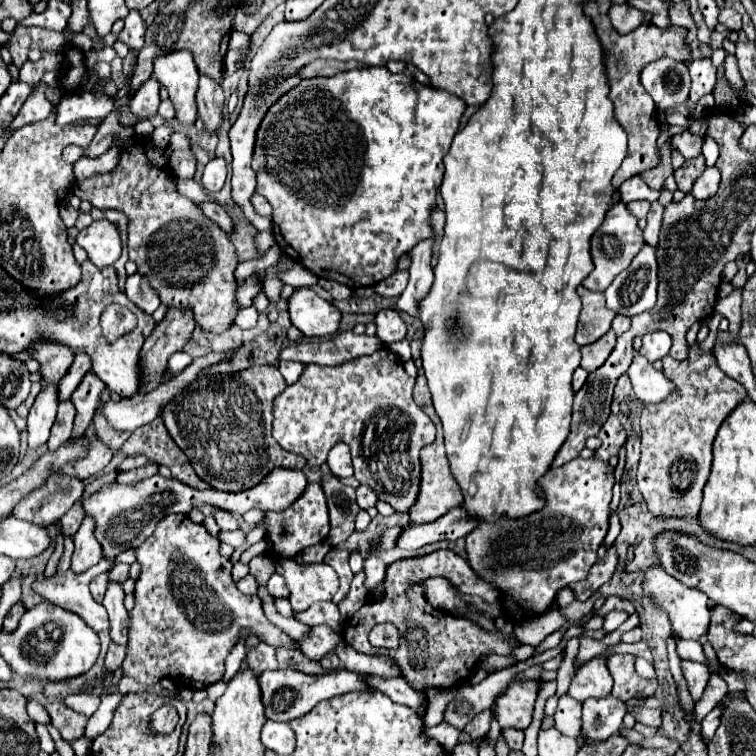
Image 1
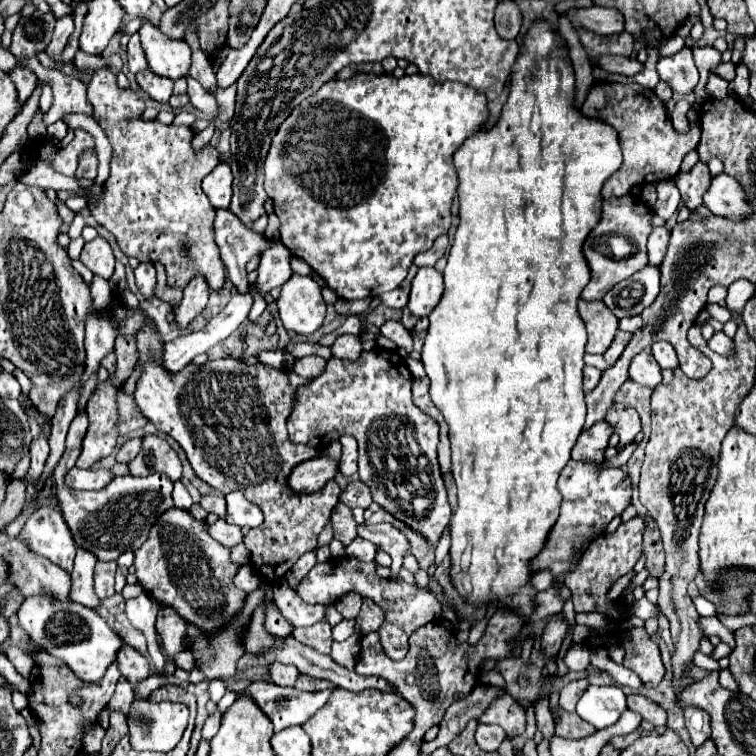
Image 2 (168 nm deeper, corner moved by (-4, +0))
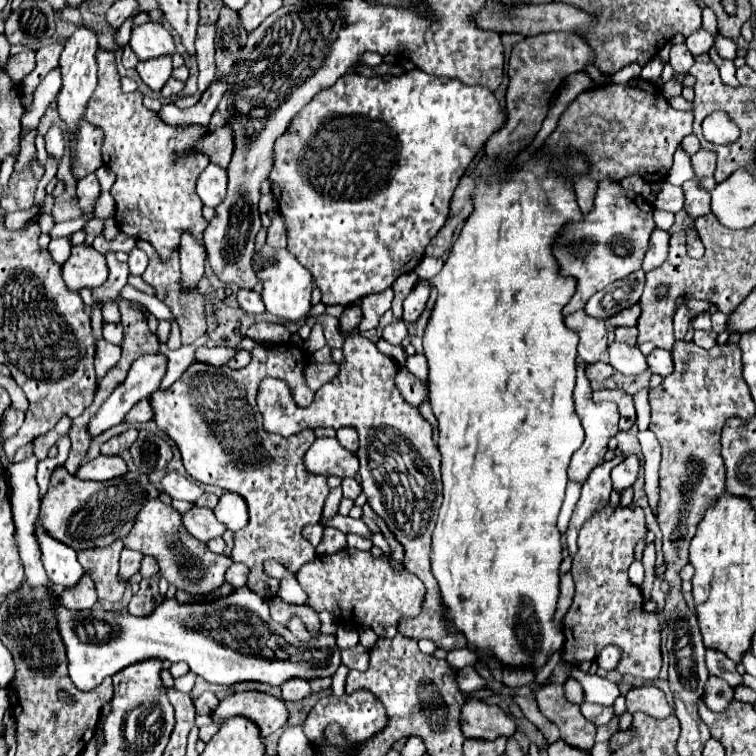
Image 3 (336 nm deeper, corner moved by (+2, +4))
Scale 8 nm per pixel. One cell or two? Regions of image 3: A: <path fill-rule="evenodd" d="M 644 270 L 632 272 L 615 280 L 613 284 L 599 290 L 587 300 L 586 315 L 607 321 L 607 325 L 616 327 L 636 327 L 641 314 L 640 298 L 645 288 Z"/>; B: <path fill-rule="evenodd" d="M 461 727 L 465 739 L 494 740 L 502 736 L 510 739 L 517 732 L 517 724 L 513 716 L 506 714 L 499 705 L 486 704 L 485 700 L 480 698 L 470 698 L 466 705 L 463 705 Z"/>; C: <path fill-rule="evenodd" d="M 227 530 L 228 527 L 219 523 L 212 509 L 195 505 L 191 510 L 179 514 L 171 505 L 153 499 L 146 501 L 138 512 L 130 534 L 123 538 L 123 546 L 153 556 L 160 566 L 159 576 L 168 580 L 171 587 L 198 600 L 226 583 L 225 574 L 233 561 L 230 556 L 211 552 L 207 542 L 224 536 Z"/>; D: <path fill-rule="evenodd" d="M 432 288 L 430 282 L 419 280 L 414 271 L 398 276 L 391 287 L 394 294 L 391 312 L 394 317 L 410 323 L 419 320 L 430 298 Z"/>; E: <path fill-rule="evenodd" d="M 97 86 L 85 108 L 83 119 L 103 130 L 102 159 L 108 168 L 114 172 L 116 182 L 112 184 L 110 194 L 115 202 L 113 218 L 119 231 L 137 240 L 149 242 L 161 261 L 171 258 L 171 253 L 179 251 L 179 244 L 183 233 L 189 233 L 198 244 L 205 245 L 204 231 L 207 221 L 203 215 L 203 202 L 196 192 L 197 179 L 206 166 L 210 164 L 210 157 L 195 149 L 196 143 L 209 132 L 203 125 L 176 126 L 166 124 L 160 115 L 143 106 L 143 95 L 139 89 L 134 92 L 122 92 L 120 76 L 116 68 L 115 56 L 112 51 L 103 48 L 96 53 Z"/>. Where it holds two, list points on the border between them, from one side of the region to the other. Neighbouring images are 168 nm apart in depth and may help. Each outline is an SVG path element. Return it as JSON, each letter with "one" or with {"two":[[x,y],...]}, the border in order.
{"A":{"two":[[638,303],[636,302],[621,309],[607,321]]},"B":"one","C":{"two":[[181,514],[182,525],[185,529],[195,538],[206,543]]},"D":{"two":[[419,280],[403,300],[403,318]]},"E":"one"}

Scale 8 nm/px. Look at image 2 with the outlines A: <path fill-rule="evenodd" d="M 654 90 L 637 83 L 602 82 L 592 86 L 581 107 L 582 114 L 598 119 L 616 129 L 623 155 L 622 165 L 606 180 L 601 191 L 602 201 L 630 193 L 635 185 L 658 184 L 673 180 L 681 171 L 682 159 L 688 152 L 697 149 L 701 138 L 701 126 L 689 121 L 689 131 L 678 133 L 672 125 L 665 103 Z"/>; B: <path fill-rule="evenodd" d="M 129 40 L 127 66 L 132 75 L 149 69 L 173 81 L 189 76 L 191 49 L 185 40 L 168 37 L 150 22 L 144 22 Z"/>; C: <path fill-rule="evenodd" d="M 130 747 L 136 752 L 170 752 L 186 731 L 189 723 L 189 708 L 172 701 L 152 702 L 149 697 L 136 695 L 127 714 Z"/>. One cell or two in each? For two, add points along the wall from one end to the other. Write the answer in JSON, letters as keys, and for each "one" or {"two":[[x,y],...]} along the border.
{"A":"one","B":{"two":[[138,33],[144,59],[149,68]]},"C":"one"}

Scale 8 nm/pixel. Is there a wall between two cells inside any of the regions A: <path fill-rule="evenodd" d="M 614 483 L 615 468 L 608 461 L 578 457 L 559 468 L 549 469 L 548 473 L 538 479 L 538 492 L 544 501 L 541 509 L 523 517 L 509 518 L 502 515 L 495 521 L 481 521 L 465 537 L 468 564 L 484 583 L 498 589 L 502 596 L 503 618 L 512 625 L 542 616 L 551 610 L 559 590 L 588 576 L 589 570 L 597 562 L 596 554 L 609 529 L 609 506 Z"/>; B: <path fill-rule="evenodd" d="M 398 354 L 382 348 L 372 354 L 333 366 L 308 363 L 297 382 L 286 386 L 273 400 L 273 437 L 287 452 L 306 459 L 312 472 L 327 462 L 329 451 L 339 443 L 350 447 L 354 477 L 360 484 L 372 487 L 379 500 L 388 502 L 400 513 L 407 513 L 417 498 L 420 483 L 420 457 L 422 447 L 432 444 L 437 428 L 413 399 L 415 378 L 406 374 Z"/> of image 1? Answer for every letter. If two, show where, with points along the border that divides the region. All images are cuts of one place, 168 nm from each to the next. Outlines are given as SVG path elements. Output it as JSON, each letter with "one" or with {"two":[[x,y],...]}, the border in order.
{"A":"one","B":"one"}

